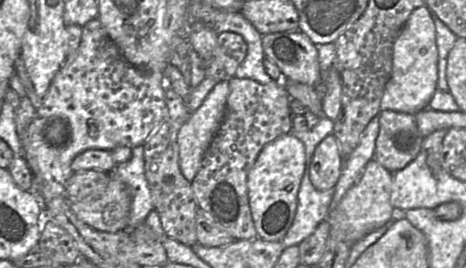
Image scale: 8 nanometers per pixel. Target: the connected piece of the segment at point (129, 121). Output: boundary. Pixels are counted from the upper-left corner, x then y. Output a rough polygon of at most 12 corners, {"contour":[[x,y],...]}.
{"contour":[[82,27],[22,145],[42,211],[73,159],[143,145],[167,119],[161,74]]}

